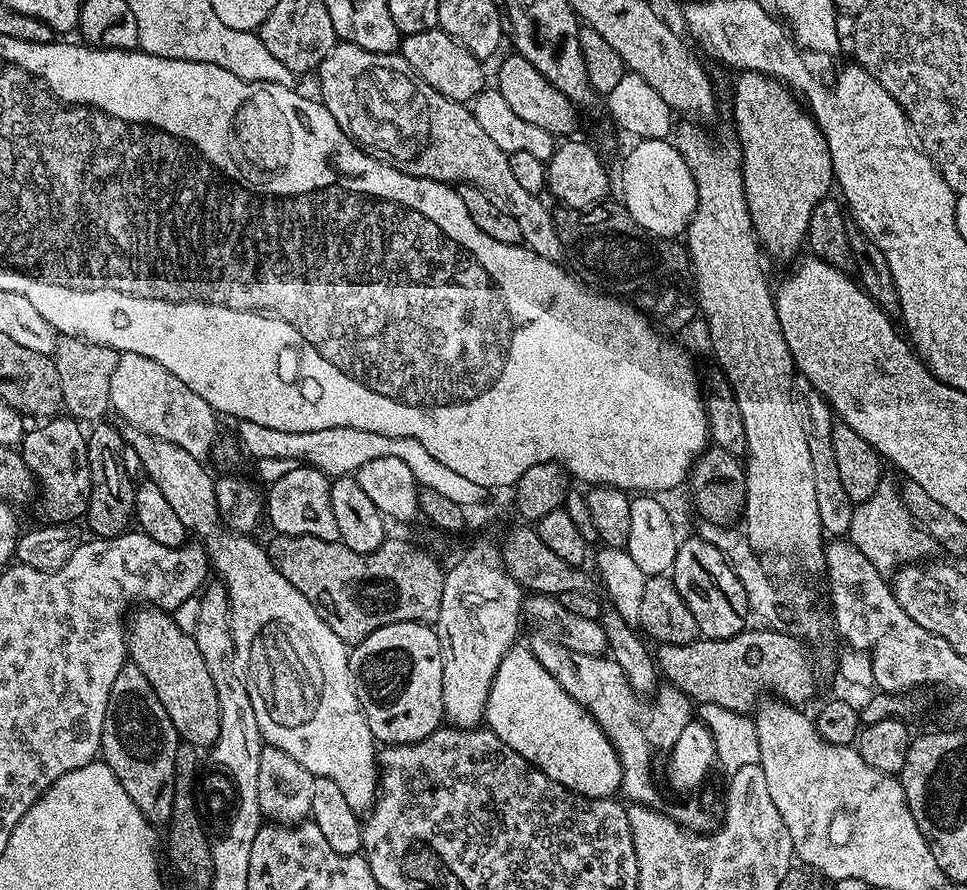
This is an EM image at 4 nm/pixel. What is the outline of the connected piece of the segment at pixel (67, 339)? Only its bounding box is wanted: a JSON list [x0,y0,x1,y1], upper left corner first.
[54,336,121,422]

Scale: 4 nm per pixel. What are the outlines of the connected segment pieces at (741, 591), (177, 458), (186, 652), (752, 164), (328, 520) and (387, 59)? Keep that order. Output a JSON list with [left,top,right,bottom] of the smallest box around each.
[[670,534,750,640],[123,426,380,814],[126,606,218,734],[732,72,834,260],[266,466,339,540],[318,42,565,262]]

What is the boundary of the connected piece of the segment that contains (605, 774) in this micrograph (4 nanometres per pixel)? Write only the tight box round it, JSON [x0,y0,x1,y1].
[484,647,622,800]

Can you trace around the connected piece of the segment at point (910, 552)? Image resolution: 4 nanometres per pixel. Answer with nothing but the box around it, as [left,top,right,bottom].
[848,483,934,574]

